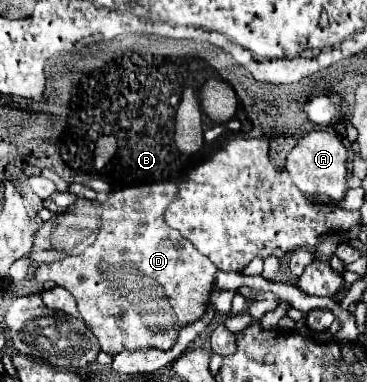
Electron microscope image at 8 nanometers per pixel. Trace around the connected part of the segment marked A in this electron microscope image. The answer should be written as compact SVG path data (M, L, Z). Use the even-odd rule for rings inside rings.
M311 131L307 133L287 155L285 171L297 185L297 189L305 195L323 193L335 201L345 197L347 191L347 147L341 143L341 137L337 137L331 131Z

